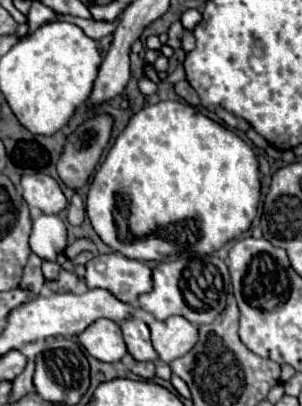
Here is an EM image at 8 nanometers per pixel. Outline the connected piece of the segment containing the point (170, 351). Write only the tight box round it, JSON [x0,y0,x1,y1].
[149,316,199,364]

